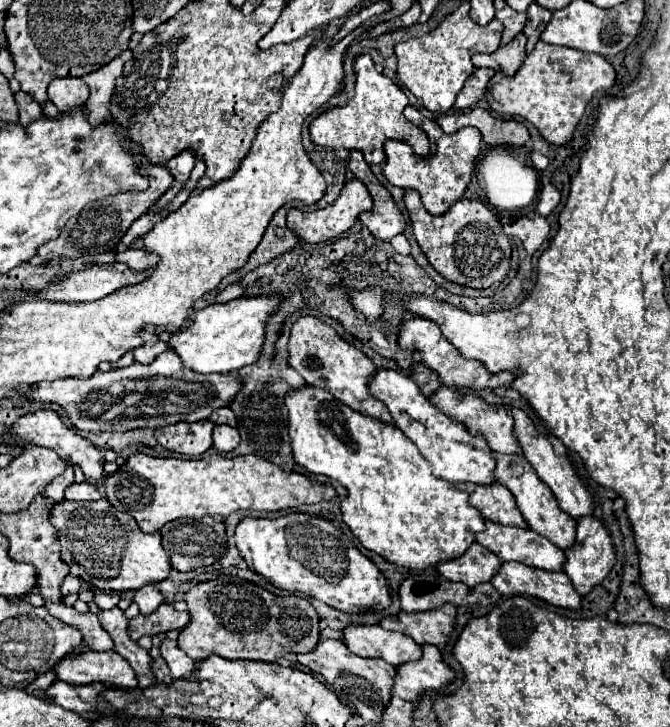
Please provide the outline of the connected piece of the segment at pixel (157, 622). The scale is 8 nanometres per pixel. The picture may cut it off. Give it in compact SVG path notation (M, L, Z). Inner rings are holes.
M165 603L151 615L137 615L129 621L129 637L137 641L141 635L159 635L171 629L183 629L191 621L189 611L177 611L171 603Z

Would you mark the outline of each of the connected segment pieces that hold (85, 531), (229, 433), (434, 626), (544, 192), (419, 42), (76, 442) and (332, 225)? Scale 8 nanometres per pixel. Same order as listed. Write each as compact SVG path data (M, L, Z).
M107 499L99 501L61 501L53 507L53 525L61 533L61 557L71 567L71 573L85 583L93 583L101 591L137 591L143 585L159 583L169 577L171 563L161 547L161 533L143 533L129 513L117 511Z
M215 425L213 429L213 445L217 451L229 453L239 445L239 433L235 427L229 425Z
M443 605L441 609L435 609L433 613L405 613L385 617L379 625L387 631L399 631L411 637L417 645L435 645L437 649L443 649L455 629L455 617L457 607L455 605Z
M547 183L547 185L543 185L543 189L541 189L541 193L539 193L539 203L537 203L537 211L541 213L541 215L549 215L557 205L559 205L559 191L555 189L555 185L551 185L551 183Z
M463 1L459 9L455 9L435 31L395 45L397 79L417 99L421 99L425 109L447 113L453 107L457 93L463 89L467 77L475 71L471 57L475 53L497 51L501 41L501 31L503 31L503 25L497 19L493 19L485 27L477 27L469 17L469 1Z
M35 411L35 413L27 413L23 415L11 429L13 433L7 433L5 439L9 437L17 437L19 441L23 441L23 445L39 445L39 447L47 447L47 449L53 449L65 463L69 465L79 465L83 475L87 477L89 483L99 483L103 481L105 477L109 477L109 473L105 473L103 469L103 463L101 463L101 451L97 451L97 447L93 447L87 439L83 439L81 435L77 435L73 429L65 427L61 417L55 413L55 411Z
M353 179L353 181L347 181L347 185L341 189L341 195L337 197L337 201L331 205L331 207L325 207L325 209L319 209L319 211L299 211L299 209L289 209L287 213L287 227L293 231L295 237L303 239L305 243L323 243L323 241L331 241L335 237L339 237L341 233L345 233L347 229L353 227L353 223L359 219L359 215L363 211L371 211L373 209L373 199L367 191L367 187Z

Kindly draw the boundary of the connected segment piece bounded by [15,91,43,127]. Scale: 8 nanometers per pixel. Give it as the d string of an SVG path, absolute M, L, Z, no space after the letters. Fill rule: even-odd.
M19 91L15 95L15 101L17 101L17 107L19 107L19 123L23 127L27 127L29 123L33 123L33 121L37 121L37 119L43 117L41 107L37 107L37 103L27 93Z

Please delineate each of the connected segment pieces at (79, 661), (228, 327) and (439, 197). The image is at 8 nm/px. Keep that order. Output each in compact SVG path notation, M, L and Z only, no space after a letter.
M87 649L81 655L65 657L63 661L57 663L57 679L71 685L103 683L107 687L119 687L119 689L137 687L135 671L115 651L97 653Z
M283 293L239 297L227 303L211 303L197 311L193 325L185 331L173 333L169 345L183 359L183 365L197 373L231 373L245 365L253 365L265 341L265 323L283 301Z
M411 105L405 109L405 117L429 135L431 153L429 153L429 157L419 157L413 153L413 149L407 143L387 141L385 143L387 161L383 165L383 175L387 177L387 181L391 181L397 187L419 191L423 205L431 215L447 213L447 209L451 209L453 203L457 203L463 197L463 193L471 181L473 169L481 155L481 133L477 133L477 129L473 129L473 127L465 127L453 135L447 135L435 121L423 117Z

